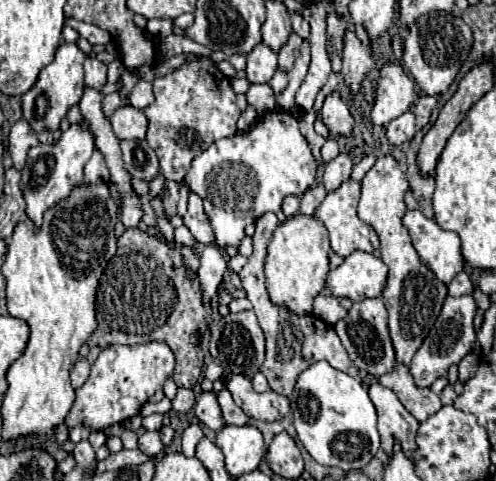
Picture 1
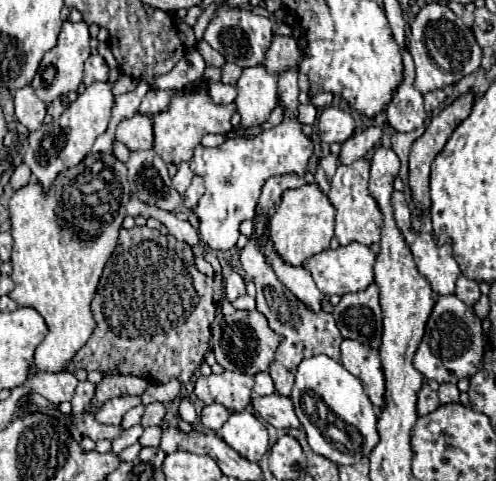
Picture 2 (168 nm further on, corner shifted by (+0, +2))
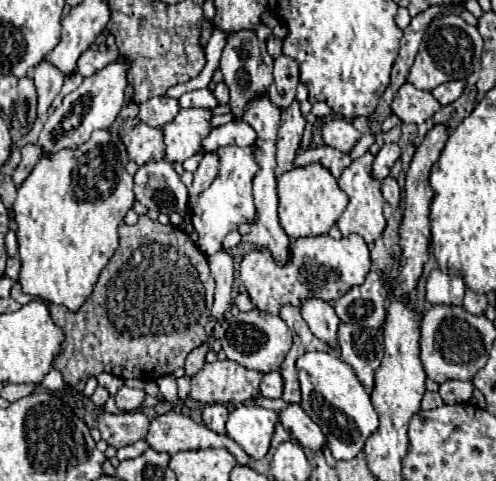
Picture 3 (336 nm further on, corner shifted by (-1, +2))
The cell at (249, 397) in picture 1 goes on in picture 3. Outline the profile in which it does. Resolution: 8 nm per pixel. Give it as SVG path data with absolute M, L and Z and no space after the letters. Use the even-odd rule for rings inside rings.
M292 404L290 408L280 412L282 426L306 448L322 452L328 446L326 434L320 430L318 424L312 422L312 418L302 410L300 404Z

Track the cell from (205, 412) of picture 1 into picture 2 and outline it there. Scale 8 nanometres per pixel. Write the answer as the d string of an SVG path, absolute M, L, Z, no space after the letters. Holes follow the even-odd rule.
M209 404L201 412L203 426L209 430L215 430L215 432L227 422L227 418L229 418L229 412L225 410L225 406L217 406L217 404Z

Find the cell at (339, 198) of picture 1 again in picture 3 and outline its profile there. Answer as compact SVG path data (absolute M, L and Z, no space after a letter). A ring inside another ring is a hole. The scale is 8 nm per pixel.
M364 154L360 156L358 160L352 162L352 166L348 166L342 176L340 176L340 186L342 190L348 194L350 202L348 202L348 208L342 212L342 216L338 218L338 228L342 232L342 236L346 234L360 234L366 242L374 242L376 238L380 238L380 234L384 232L384 226L386 226L386 218L382 214L382 206L384 206L384 198L382 198L382 192L380 192L380 182L372 176L372 160L374 156L372 154Z

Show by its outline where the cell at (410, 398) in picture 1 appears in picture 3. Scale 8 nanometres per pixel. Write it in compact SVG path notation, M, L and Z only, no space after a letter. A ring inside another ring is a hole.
M426 392L424 398L422 398L422 408L424 410L432 410L432 408L438 408L443 404L444 402L438 392Z

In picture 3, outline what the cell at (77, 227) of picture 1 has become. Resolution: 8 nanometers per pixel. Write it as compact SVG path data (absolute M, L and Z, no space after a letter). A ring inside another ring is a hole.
M96 130L82 146L64 148L38 160L30 176L20 184L18 198L14 202L14 220L18 224L16 236L22 260L18 282L26 294L38 296L44 302L64 304L70 310L78 310L78 306L86 302L98 274L118 246L118 224L134 204L132 176L126 172L126 164L126 144L110 130Z

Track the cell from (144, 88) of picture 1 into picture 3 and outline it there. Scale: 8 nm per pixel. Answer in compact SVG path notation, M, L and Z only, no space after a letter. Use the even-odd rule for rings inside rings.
M158 96L158 98L150 98L140 104L138 118L148 126L162 128L166 122L176 118L178 110L180 110L178 100L168 98L168 96Z

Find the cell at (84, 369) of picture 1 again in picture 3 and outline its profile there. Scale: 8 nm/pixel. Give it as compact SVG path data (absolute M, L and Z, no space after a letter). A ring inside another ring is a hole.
M106 412L98 414L98 430L102 432L102 438L114 448L142 440L146 436L146 426L150 426L150 420L142 412L126 412L120 416Z

